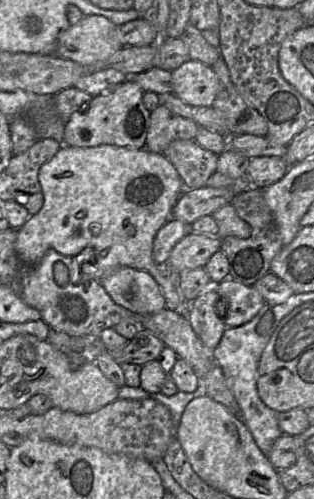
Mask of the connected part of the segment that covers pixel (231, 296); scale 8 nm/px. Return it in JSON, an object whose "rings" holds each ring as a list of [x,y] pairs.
{"rings":[[[230,278],[213,286],[216,286],[219,294],[217,314],[227,327],[238,327],[249,322],[265,304],[253,286],[246,286]]]}

